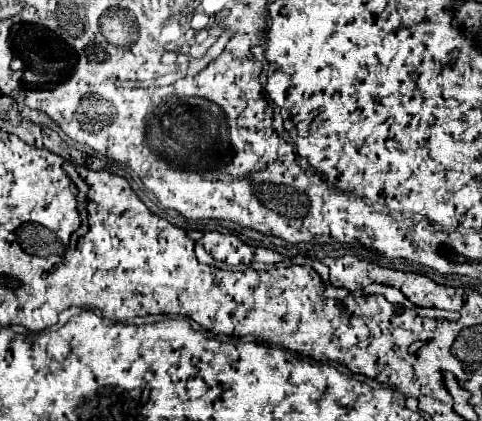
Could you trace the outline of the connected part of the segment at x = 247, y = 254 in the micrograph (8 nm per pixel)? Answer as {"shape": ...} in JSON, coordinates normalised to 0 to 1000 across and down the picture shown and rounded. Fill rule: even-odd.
{"shape":[[[425,549],[409,580],[419,582],[446,618],[481,632],[517,629],[531,620],[566,627],[589,615],[583,603],[571,596],[544,587],[512,584],[483,556]]]}

